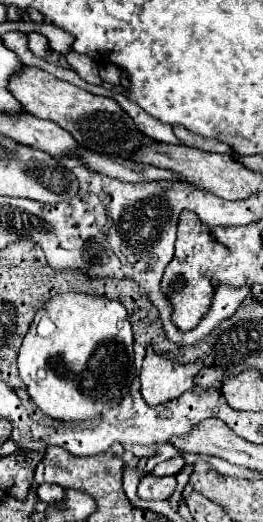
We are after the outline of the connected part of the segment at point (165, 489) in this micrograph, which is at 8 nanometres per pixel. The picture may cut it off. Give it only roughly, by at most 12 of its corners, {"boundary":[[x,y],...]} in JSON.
{"boundary":[[147,474],[139,496],[165,500],[175,492],[175,476]]}

